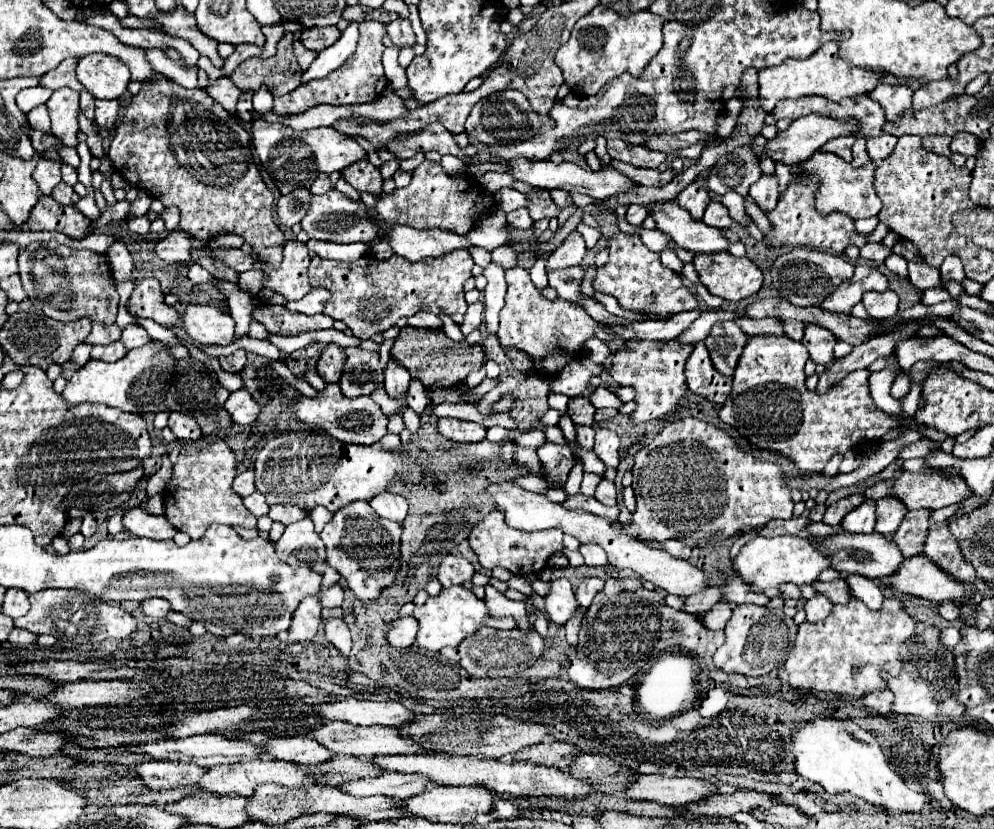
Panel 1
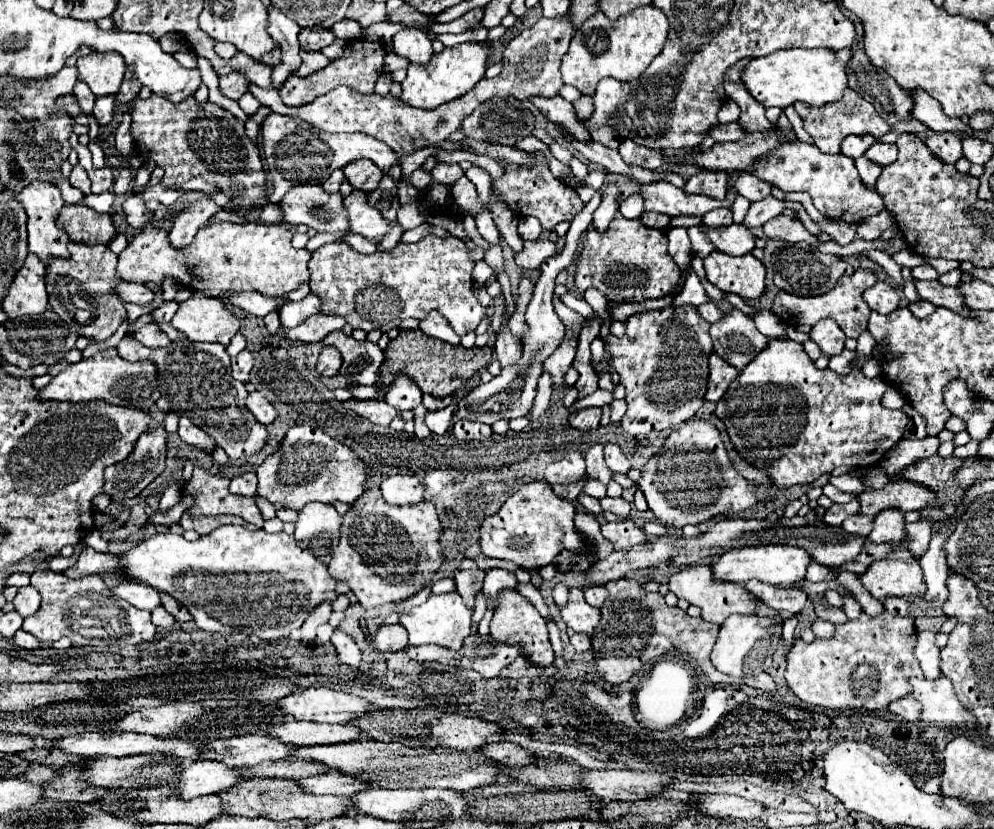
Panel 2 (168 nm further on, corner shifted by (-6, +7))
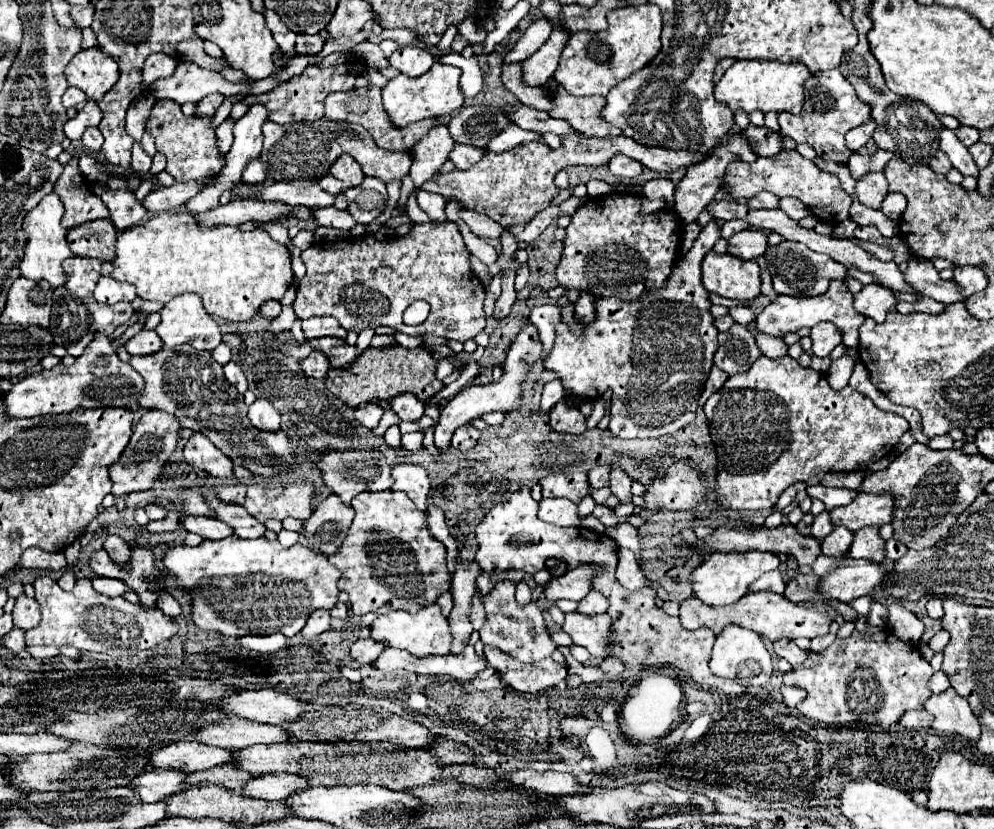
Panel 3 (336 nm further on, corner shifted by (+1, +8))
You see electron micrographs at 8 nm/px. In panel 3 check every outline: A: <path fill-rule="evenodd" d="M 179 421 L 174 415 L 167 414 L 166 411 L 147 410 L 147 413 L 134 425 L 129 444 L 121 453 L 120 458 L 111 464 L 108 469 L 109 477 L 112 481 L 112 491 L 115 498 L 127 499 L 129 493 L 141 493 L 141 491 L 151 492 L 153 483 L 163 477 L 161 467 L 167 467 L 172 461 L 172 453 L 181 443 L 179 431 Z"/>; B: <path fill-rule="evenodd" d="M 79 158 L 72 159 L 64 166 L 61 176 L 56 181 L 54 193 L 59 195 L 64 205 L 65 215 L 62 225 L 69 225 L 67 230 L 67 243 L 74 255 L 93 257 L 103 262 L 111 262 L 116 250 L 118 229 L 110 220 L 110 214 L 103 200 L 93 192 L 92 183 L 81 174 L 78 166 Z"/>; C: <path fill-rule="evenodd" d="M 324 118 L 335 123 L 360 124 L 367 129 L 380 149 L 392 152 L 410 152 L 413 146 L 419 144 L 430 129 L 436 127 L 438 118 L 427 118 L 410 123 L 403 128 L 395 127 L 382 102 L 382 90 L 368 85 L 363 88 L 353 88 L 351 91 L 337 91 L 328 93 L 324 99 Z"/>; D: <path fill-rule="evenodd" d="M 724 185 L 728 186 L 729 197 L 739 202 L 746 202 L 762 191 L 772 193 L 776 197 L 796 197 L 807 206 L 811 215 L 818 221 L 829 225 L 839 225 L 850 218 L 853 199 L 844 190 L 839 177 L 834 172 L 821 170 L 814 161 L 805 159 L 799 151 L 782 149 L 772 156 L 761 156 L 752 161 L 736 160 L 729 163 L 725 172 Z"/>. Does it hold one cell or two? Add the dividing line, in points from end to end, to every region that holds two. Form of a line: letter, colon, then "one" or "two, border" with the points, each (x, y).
A: one
B: two, border (109, 218), (95, 218), (72, 226), (69, 229)
C: one
D: one

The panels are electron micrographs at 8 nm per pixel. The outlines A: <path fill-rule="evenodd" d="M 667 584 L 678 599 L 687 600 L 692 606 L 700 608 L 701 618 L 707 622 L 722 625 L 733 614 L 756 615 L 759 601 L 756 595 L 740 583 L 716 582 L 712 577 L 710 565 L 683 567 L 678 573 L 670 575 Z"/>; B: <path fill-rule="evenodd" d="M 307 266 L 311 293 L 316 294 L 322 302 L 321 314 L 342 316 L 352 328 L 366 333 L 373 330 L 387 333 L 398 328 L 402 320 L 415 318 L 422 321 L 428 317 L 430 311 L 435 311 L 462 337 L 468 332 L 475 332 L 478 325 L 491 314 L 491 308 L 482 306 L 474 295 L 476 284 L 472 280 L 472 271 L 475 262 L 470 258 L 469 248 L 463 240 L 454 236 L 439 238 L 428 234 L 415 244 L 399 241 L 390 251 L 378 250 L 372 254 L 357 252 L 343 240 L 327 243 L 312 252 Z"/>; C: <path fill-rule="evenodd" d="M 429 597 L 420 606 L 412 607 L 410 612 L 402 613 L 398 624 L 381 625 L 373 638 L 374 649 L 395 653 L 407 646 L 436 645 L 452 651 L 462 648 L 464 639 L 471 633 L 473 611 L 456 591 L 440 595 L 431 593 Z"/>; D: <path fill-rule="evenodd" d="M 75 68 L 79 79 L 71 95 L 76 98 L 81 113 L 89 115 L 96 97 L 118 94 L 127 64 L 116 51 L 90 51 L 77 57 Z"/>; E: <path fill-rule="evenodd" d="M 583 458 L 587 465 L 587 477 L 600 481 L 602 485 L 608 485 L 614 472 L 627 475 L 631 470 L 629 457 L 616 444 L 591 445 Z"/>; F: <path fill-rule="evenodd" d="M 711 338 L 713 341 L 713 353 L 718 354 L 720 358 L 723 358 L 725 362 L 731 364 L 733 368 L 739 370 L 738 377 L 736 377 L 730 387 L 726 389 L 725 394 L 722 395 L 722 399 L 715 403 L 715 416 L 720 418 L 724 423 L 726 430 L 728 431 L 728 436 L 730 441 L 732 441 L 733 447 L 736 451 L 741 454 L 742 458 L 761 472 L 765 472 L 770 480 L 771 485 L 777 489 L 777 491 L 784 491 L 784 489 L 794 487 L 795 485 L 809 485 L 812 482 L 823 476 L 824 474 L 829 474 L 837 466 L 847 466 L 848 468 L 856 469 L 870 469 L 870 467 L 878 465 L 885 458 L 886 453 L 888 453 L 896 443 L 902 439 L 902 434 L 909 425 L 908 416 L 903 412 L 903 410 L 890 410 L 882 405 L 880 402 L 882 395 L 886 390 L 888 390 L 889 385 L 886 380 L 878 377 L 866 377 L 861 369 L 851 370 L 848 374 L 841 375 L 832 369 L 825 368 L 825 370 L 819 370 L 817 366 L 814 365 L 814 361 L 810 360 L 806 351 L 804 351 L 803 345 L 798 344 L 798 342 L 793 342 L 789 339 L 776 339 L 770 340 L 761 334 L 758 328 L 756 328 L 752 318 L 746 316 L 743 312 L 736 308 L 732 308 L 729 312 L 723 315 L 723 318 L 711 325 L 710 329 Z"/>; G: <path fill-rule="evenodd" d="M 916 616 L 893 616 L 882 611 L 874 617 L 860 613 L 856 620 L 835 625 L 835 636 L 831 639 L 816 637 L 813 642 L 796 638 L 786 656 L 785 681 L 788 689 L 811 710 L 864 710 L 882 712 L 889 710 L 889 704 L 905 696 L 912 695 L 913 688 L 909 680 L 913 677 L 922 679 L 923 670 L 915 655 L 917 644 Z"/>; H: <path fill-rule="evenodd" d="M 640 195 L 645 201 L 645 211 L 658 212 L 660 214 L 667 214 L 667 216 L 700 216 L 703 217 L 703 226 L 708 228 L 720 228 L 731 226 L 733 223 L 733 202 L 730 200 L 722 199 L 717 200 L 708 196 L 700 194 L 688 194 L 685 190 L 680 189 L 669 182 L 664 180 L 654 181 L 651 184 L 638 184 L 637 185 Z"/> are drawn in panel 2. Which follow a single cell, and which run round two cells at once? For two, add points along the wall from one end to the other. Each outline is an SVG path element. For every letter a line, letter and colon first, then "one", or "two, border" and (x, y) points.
A: one
B: one
C: two, border (398, 624), (407, 631), (408, 645)
D: two, border (78, 79), (81, 79), (96, 96)
E: two, border (605, 445), (603, 447), (604, 461), (612, 473)
F: two, border (770, 341), (755, 356), (739, 371)
G: one
H: two, border (730, 209), (727, 207), (717, 207), (702, 216)

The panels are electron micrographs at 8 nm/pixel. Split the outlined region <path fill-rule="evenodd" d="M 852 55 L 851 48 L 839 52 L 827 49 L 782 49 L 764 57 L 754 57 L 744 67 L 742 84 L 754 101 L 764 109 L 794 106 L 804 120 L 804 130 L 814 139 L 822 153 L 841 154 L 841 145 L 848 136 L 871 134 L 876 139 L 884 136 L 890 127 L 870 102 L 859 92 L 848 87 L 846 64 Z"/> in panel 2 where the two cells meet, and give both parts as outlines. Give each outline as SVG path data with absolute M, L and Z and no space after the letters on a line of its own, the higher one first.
M851 48L839 52L827 49L782 49L750 59L742 71L741 80L746 91L764 109L778 107L783 111L795 102L820 107L842 99L843 91L848 87L846 64L851 55Z
M850 87L845 88L842 99L837 102L830 102L820 107L795 102L793 106L794 111L804 120L804 130L814 139L815 146L826 154L841 154L842 141L848 136L868 133L879 139L891 129L891 126L876 112L874 106Z

